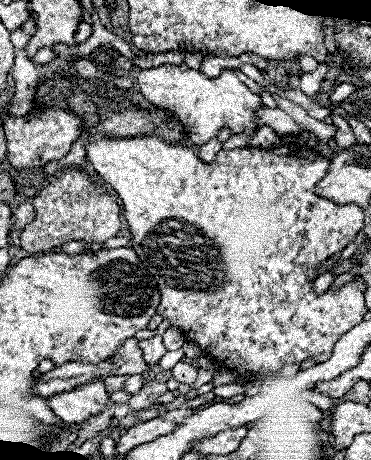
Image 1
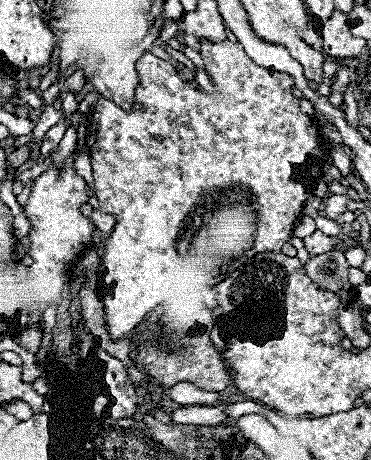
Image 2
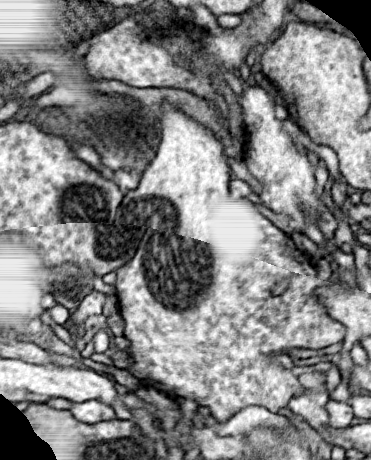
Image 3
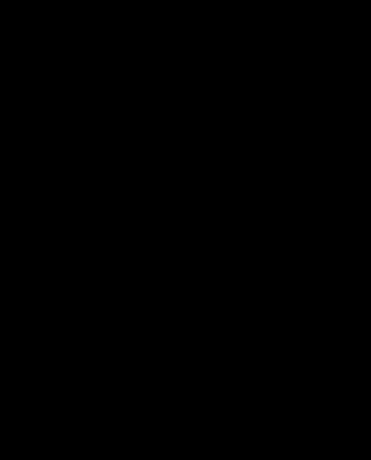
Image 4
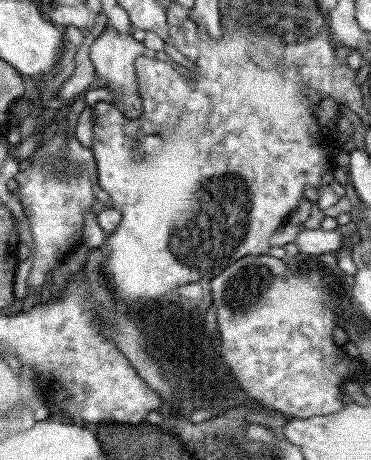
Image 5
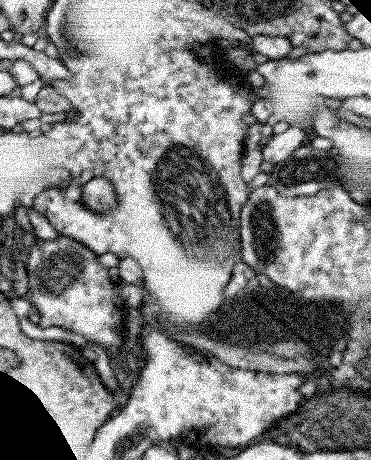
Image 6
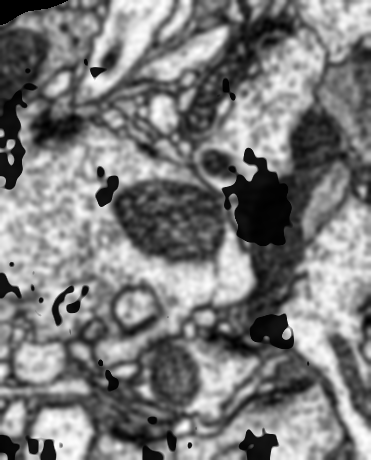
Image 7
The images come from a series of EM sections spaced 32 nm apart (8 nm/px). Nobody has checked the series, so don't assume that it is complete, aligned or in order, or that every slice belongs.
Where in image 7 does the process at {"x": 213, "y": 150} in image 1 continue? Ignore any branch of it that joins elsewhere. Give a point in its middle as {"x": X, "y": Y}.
{"x": 205, "y": 317}

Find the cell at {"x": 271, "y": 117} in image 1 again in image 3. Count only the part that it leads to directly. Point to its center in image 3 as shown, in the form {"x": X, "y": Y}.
{"x": 312, "y": 231}

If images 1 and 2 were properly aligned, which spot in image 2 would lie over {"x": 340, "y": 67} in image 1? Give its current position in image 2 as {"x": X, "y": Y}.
{"x": 2, "y": 100}

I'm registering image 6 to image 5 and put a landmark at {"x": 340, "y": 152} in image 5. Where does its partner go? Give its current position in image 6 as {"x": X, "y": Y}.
{"x": 247, "y": 75}

